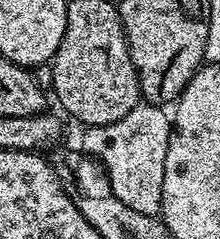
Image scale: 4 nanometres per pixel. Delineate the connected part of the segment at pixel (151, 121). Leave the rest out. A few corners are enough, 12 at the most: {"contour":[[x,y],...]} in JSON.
{"contour":[[140,101],[83,130],[125,205],[162,205],[172,119]]}

